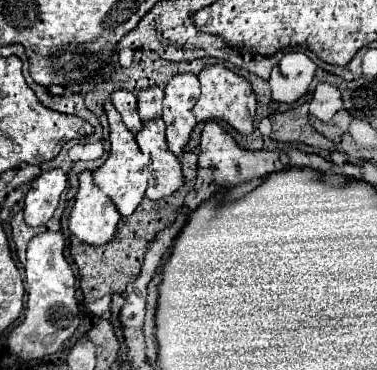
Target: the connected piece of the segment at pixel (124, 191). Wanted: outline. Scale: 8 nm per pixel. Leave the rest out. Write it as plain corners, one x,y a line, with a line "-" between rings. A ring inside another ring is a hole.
107,98
103,102
103,108
107,112
109,118
109,142
111,142
111,152
109,158
105,160
105,164
95,172
95,184
115,202
117,210
121,212
121,216
131,216
135,212
135,208
139,206
139,202
145,196
147,190
147,180
149,180
149,168
147,168
147,158
143,156
143,152
137,148
135,136
127,130
127,126
123,124
119,112
115,110
111,98

